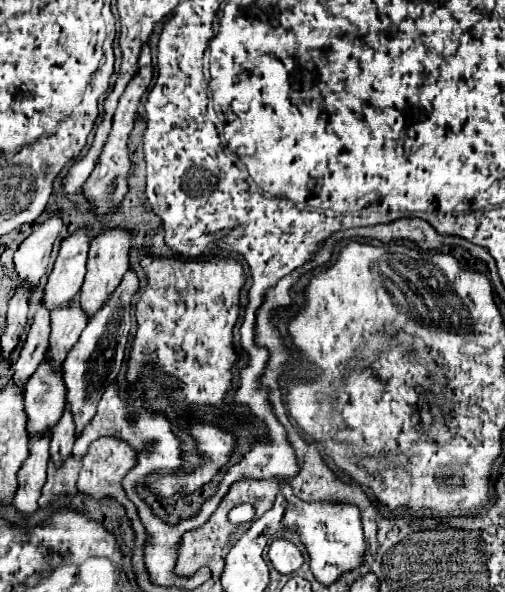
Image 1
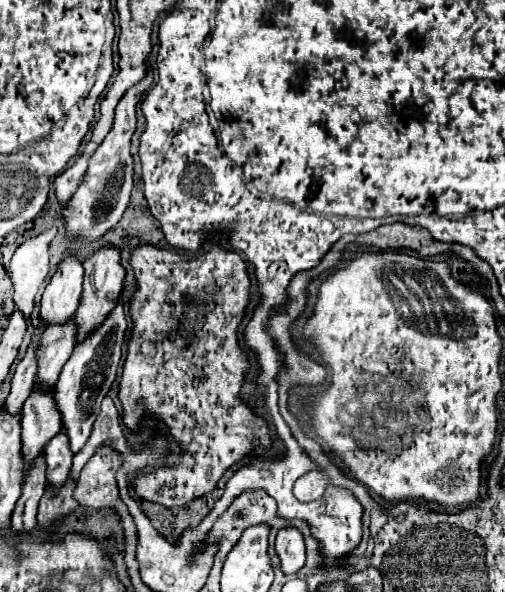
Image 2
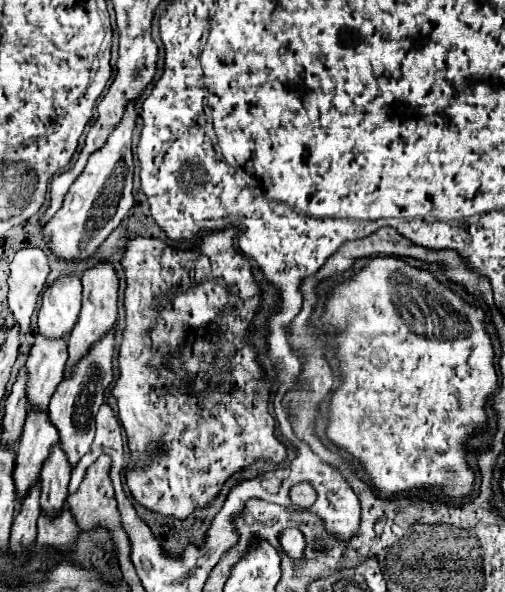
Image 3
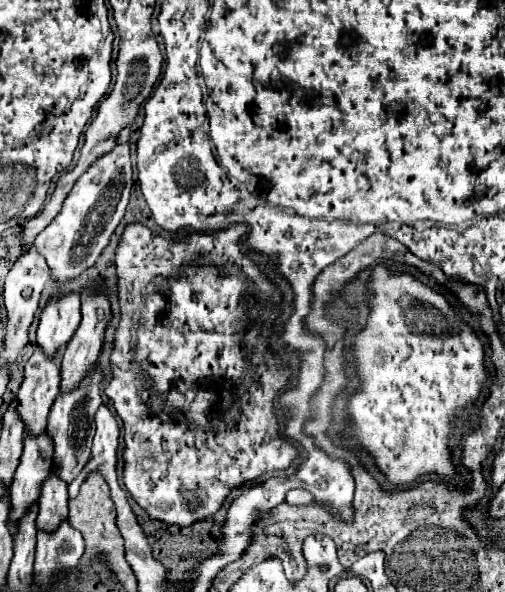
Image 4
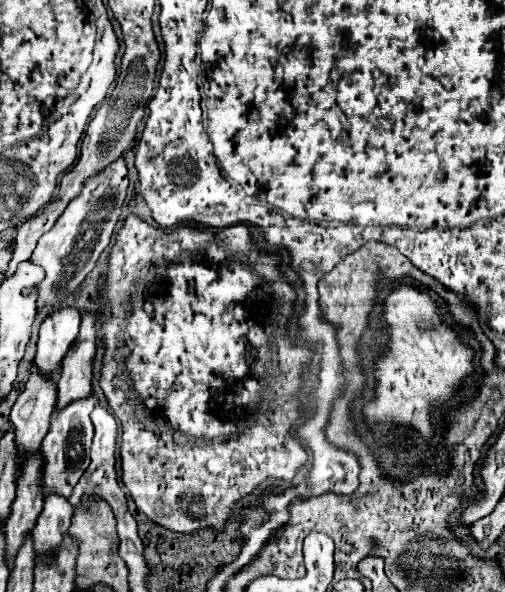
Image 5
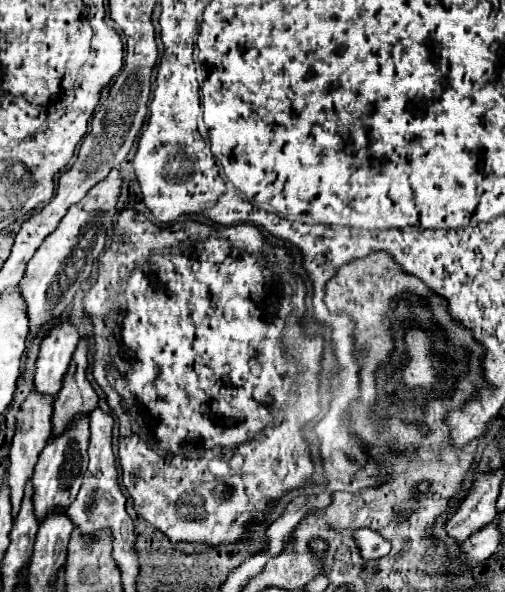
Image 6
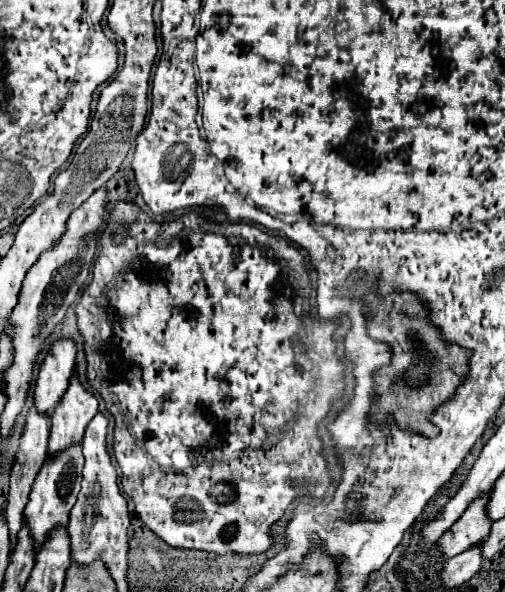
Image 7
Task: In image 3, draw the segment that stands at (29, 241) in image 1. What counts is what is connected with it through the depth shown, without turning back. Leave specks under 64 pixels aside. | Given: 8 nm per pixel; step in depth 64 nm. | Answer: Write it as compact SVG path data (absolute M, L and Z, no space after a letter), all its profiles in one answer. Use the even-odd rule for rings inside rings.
M38 248L20 250L10 264L8 308L20 328L20 334L26 334L30 328L30 318L36 310L38 296L46 286L48 272L46 252Z

